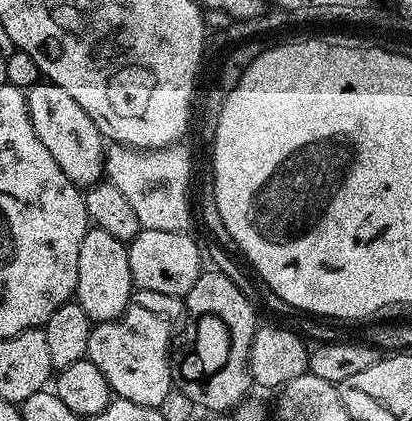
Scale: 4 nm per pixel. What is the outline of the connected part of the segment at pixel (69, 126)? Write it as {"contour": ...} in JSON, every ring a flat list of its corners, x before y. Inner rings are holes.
{"contour":[[40,81,26,88,29,121,33,121,33,129,37,137,41,137,45,149,49,149,53,161,61,165,61,173,69,177,76,187,86,189,92,183,100,182,104,178,105,140,102,133,93,125,89,113,65,93,55,83]]}

